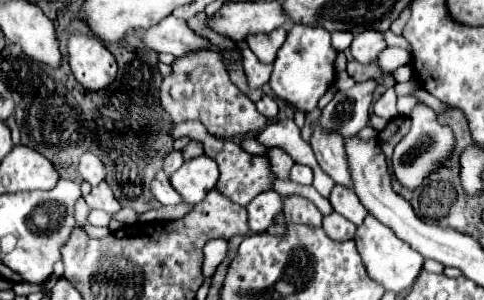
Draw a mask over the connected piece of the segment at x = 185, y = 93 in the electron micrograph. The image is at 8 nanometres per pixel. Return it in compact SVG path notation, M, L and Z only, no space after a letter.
M199 51L173 63L173 75L165 77L161 85L161 107L169 113L171 123L177 125L187 119L201 121L219 139L253 135L267 125L255 103L233 85L223 61L209 51Z

